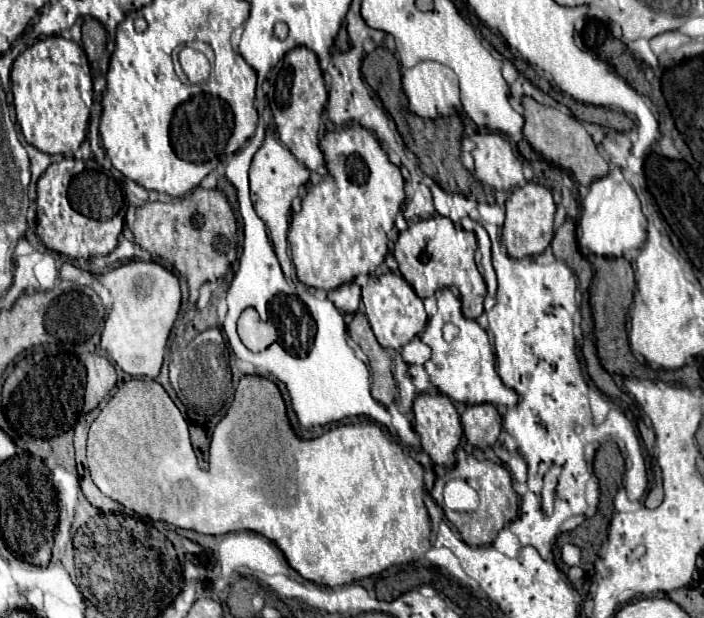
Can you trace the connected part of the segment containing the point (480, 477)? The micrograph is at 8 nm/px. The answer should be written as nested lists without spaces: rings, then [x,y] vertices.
[[[463,449],[457,451],[455,471],[457,471],[457,475],[461,479],[473,481],[471,485],[475,487],[475,495],[477,495],[477,511],[459,513],[459,511],[453,511],[453,509],[447,509],[445,507],[445,515],[455,525],[455,529],[459,531],[461,539],[467,545],[489,545],[489,543],[493,543],[493,539],[497,537],[497,533],[505,525],[509,525],[511,519],[515,519],[515,515],[519,511],[519,499],[517,499],[517,493],[513,489],[511,475],[509,475],[509,471],[503,465],[491,463],[487,459],[477,459],[475,455],[469,455]]]

